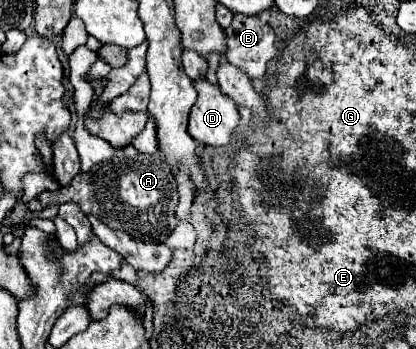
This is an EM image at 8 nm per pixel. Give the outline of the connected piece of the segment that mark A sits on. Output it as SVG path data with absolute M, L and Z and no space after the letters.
M136 156L130 160L110 160L78 174L68 188L42 192L28 202L30 212L42 212L50 206L76 202L84 214L96 214L106 226L124 230L142 242L164 242L176 228L178 190L170 166L158 156Z

